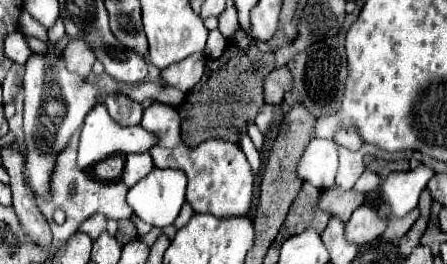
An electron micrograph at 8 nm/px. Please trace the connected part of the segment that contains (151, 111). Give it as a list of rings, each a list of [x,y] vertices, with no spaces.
[[[154,102],[152,106],[144,110],[144,118],[140,124],[158,136],[158,144],[152,146],[150,150],[154,166],[176,168],[188,176],[186,202],[194,208],[196,214],[210,212],[212,216],[218,216],[218,218],[232,218],[232,216],[244,216],[250,210],[254,174],[240,146],[226,140],[208,140],[202,146],[188,150],[188,146],[184,146],[184,142],[180,140],[180,126],[178,126],[176,110],[158,102]]]

